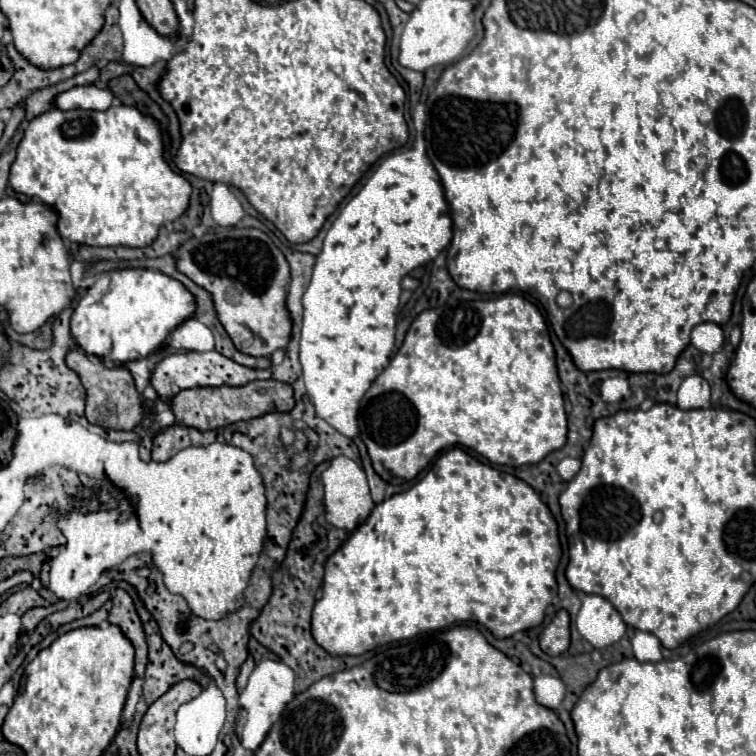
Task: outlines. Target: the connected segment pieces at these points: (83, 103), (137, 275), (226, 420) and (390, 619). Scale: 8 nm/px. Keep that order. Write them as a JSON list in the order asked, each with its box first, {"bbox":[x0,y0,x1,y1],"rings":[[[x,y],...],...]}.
[{"bbox":[52,85,114,111],"rings":[[[94,85],[86,87],[72,87],[70,91],[64,91],[54,97],[52,107],[56,109],[98,109],[104,111],[112,105],[114,95],[108,89],[100,89]]]},{"bbox":[70,271,194,363],"rings":[[[108,271],[80,297],[70,319],[70,331],[84,353],[112,363],[128,363],[158,351],[168,333],[194,313],[194,307],[194,297],[184,285],[160,271]]]},{"bbox":[168,379,294,431],"rings":[[[270,379],[270,381],[252,381],[242,387],[222,385],[222,387],[184,389],[180,393],[176,393],[172,399],[168,399],[168,405],[174,413],[174,425],[208,431],[208,429],[228,427],[236,421],[254,419],[268,411],[288,411],[288,409],[292,409],[294,399],[292,399],[292,387],[288,383]]]},{"bbox":[310,447,562,657],"rings":[[[454,447],[446,453],[442,453],[436,459],[436,463],[430,467],[430,471],[412,489],[392,495],[390,499],[378,503],[374,507],[374,511],[370,513],[368,521],[364,521],[364,525],[360,525],[356,531],[352,531],[348,541],[326,561],[326,573],[324,573],[324,583],[322,583],[324,595],[322,595],[322,599],[316,601],[314,611],[312,611],[312,625],[310,625],[312,637],[328,655],[344,657],[344,655],[362,655],[374,647],[380,647],[380,645],[386,645],[392,641],[412,639],[420,633],[444,629],[444,627],[450,627],[460,621],[480,623],[498,639],[506,639],[518,631],[538,627],[544,619],[546,607],[556,597],[554,571],[556,571],[556,563],[562,555],[556,529],[558,527],[556,527],[556,521],[554,521],[550,509],[540,501],[540,495],[530,485],[526,485],[524,481],[520,481],[518,477],[514,477],[510,473],[492,469],[490,465],[484,465],[478,459],[474,459],[472,455],[468,455],[464,449]]]}]

